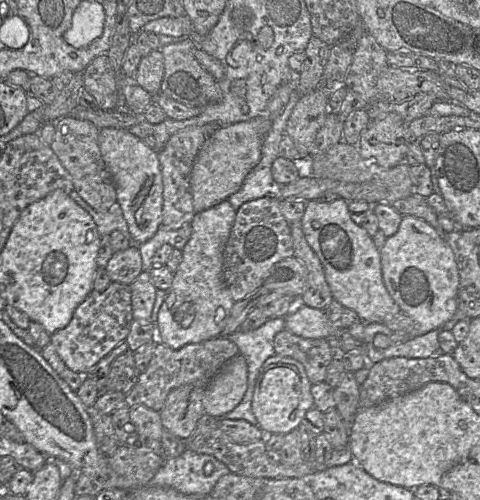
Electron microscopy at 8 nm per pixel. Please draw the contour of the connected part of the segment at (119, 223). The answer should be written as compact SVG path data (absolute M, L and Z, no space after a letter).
M73 189L69 195L79 206L85 209L92 216L100 236L110 235L113 231L120 231L128 239L131 239L128 224L124 219L123 211L117 201L110 207L107 212L100 213L89 206L80 197L76 190Z

